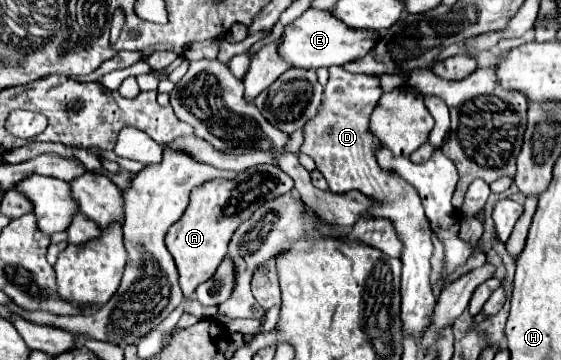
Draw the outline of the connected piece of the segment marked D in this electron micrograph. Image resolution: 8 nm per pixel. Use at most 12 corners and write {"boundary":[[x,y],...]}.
{"boundary":[[330,67],[300,151],[332,193],[362,191],[404,243],[402,335],[420,341],[436,303],[416,189],[382,171],[368,119],[372,75]]}

